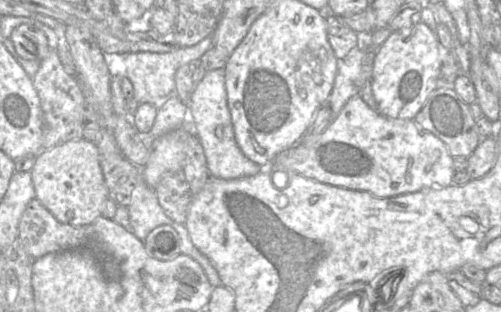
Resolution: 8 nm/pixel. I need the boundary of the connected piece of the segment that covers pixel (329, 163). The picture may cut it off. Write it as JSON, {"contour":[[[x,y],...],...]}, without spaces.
{"contour":[[[361,95],[349,99],[329,126],[317,137],[280,152],[273,163],[318,182],[392,198],[451,185],[455,174],[447,146],[414,120],[393,119],[370,108]]]}

